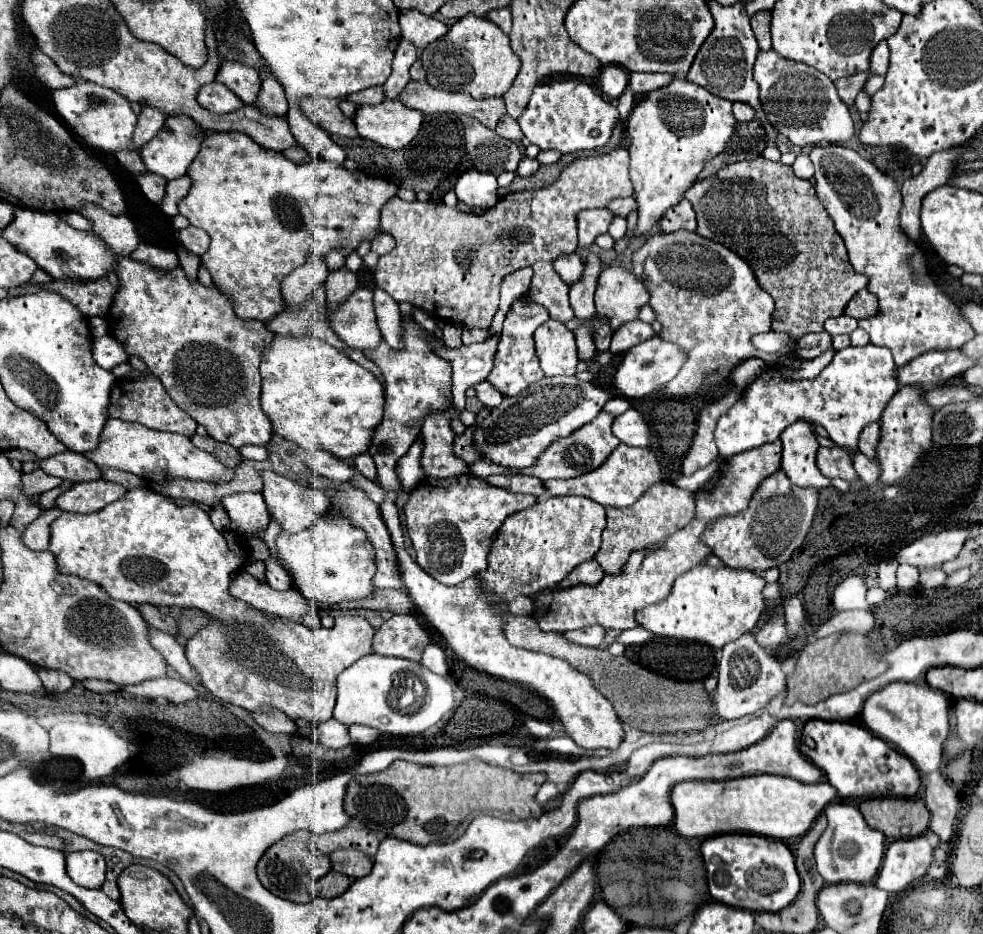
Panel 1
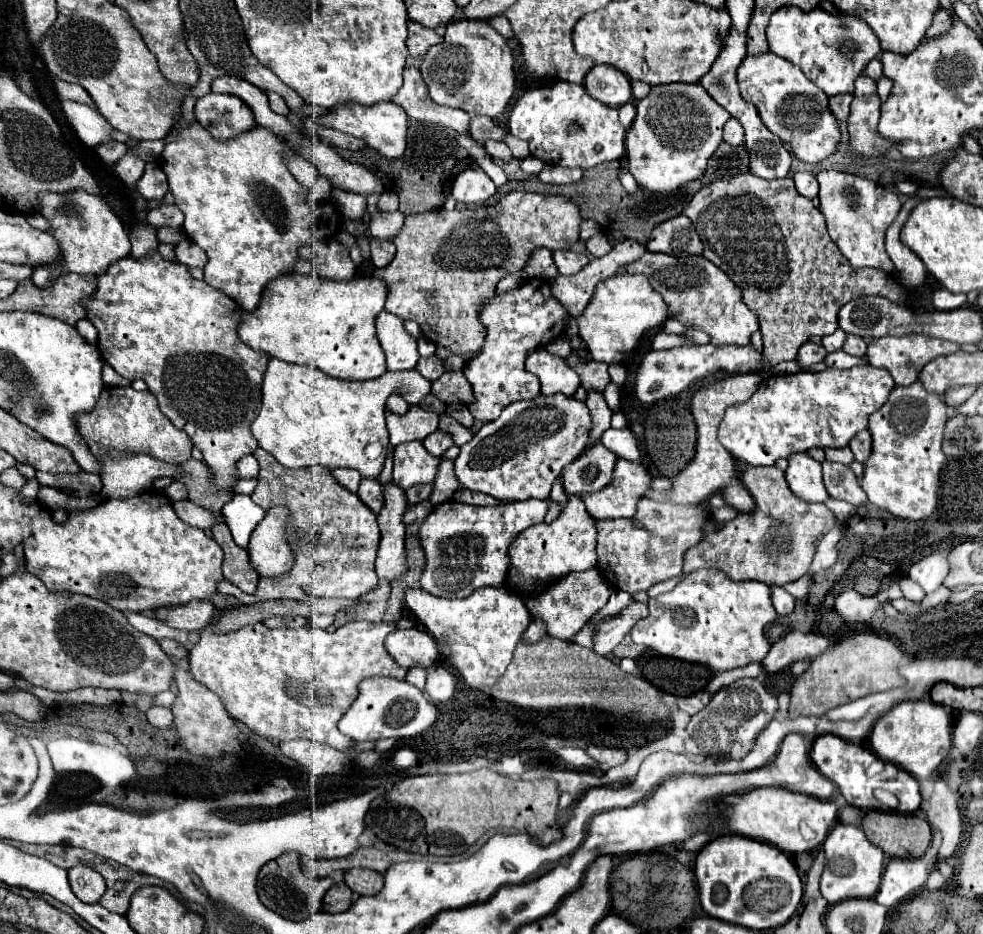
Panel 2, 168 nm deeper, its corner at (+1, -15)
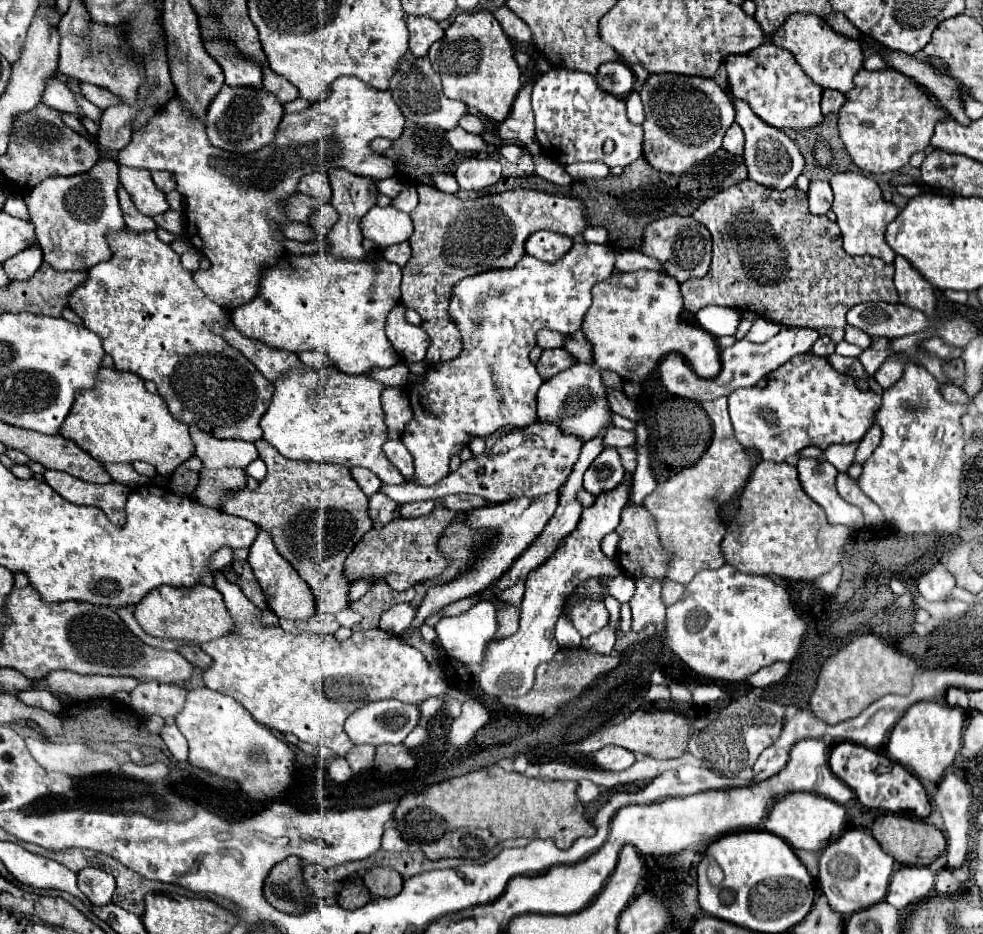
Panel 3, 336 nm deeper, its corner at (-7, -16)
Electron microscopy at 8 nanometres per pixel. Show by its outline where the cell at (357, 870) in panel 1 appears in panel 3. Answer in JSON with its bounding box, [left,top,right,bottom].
[364,868,402,896]

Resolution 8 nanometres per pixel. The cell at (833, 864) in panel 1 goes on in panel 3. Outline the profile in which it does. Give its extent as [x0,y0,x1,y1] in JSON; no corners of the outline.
[818,830,894,916]

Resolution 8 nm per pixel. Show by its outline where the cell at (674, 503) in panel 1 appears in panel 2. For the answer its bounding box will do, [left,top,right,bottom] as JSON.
[598,499,706,595]

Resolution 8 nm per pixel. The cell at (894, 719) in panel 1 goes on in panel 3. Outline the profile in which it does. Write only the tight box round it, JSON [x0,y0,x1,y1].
[888,702,966,782]

